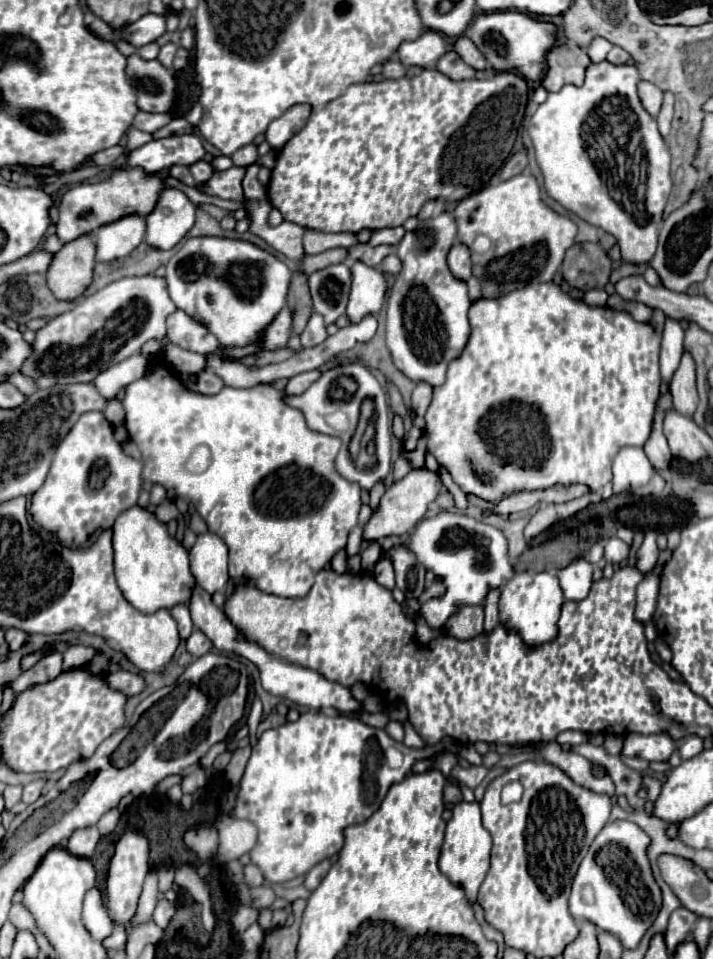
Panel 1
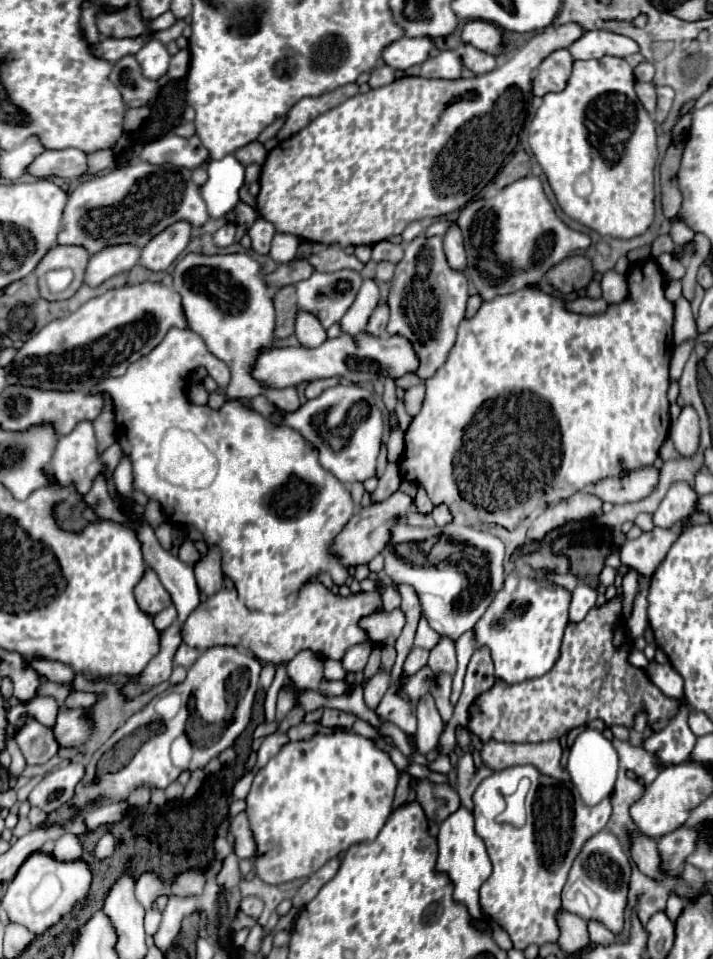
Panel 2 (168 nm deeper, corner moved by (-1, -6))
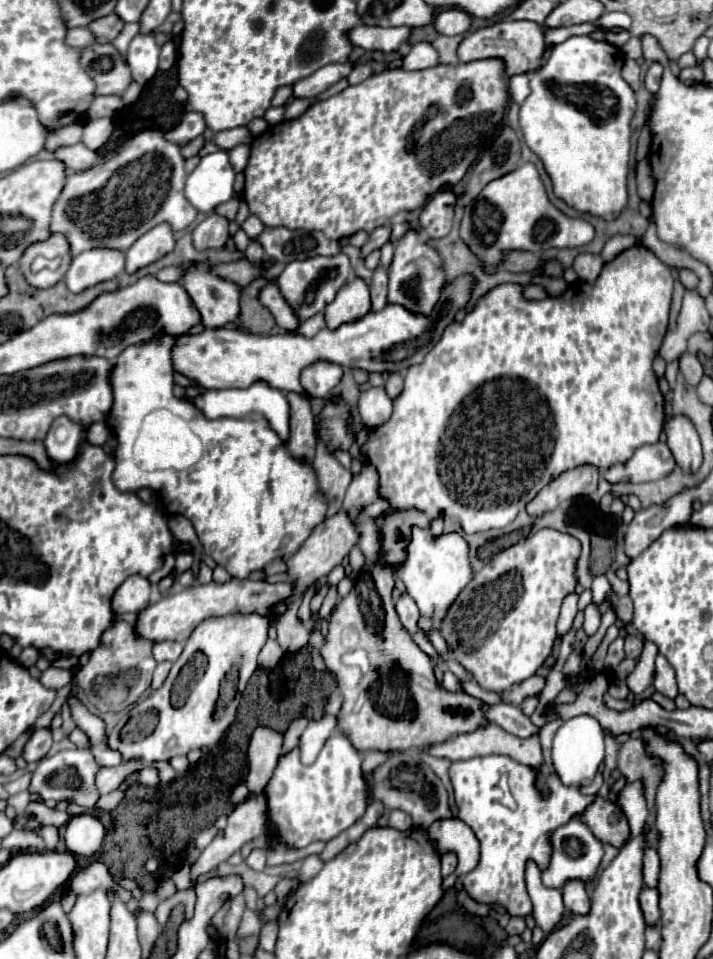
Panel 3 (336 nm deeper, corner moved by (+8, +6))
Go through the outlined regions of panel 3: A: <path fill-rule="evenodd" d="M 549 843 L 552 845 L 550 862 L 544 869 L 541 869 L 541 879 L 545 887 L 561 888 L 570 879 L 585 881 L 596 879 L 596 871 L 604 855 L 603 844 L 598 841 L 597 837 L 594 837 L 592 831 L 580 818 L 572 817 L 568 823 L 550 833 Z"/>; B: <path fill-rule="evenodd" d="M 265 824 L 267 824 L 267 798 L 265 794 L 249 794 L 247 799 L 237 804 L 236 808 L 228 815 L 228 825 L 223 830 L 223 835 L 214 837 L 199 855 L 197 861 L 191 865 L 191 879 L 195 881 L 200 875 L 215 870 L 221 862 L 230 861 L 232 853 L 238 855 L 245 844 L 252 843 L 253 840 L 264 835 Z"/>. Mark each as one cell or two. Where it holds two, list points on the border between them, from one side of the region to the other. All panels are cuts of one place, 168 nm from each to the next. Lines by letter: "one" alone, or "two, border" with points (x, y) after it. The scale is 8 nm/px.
A: one
B: one

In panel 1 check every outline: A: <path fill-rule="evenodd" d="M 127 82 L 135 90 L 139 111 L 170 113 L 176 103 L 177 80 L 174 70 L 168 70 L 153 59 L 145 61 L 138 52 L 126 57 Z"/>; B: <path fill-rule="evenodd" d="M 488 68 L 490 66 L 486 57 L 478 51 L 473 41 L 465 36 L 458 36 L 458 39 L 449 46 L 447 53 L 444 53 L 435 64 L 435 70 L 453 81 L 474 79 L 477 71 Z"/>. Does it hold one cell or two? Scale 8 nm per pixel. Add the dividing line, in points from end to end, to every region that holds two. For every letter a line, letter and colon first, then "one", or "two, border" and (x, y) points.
A: one
B: two, border (449, 49), (454, 50), (476, 71)

